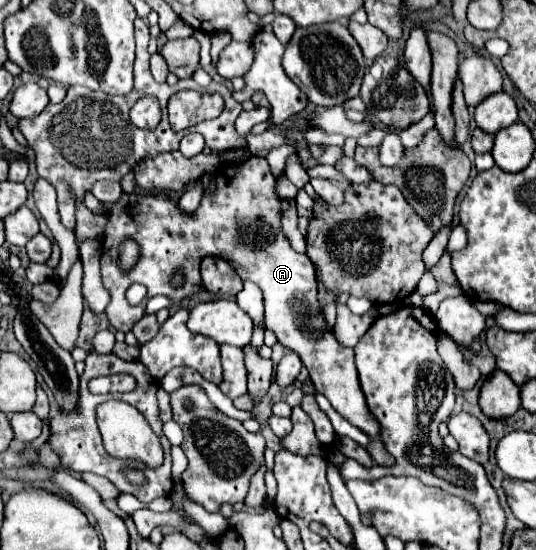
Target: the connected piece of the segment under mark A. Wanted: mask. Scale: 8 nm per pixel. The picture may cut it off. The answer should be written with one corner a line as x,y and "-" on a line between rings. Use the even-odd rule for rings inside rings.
250,156
242,164
220,166
216,170
214,178
216,178
216,186
218,186
216,194
214,196
206,194
194,214
180,214
180,208
174,202
170,202
166,196
138,196
136,206
128,204
128,210
126,210
128,216
116,216
116,204
106,206
108,224
106,224
106,232
104,232
104,240
102,240
102,256
100,256
100,266
102,268
100,270
102,270
102,284
110,292
110,304
106,306
106,316
108,316
110,324
120,332
130,332
132,326
144,316
146,302
140,302
138,306
130,306
126,302
124,292
128,290
130,284
134,284
134,282
144,284
148,288
146,300
152,298
152,296
164,294
172,300
172,304
178,304
182,298
198,292
198,288
200,288
200,260
206,254
216,254
224,260
228,260
232,264
232,268
238,270
240,278
250,278
252,282
256,282
260,286
260,290
264,294
266,328
270,328
276,334
276,338
282,346
300,354
300,360
308,368
316,392
324,394
330,400
332,408
342,418
346,418
350,424
360,428
366,436
370,436
372,440
380,438
378,420
374,420
372,412
368,410
364,392
362,392
360,382
358,382
358,372
356,372
356,366
354,366
354,352
352,352
352,348
344,348
336,342
334,334
330,332
330,328
324,322
322,310
318,308
318,298
316,298
318,296
318,286
316,286
314,266
312,266
312,262
308,262
308,258
304,258
304,254
294,252
292,246
288,244
288,240
282,236
282,230
280,230
280,198
274,192
276,178
270,174
266,158
-
128,236
140,246
140,260
136,262
136,266
132,270
124,272
118,264
120,262
118,260
118,248
-
176,272
182,274
184,284
174,288
168,282
172,280
172,276

